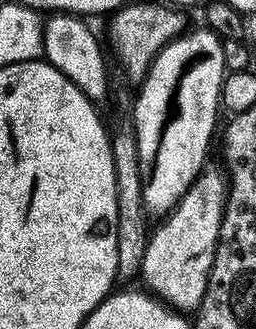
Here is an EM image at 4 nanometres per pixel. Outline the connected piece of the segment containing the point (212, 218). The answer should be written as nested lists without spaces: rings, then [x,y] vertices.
[[[203,169],[188,192],[161,221],[163,223],[151,231],[150,243],[144,252],[140,278],[141,281],[146,281],[145,289],[165,305],[167,302],[168,305],[175,306],[178,312],[197,311],[206,291],[214,253],[218,247],[228,182],[223,173],[221,175],[210,169]]]

